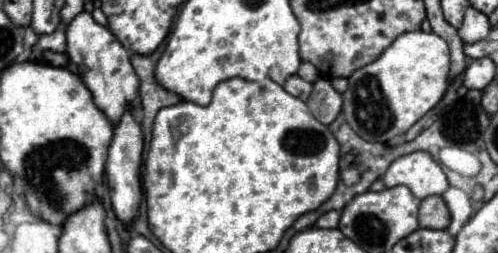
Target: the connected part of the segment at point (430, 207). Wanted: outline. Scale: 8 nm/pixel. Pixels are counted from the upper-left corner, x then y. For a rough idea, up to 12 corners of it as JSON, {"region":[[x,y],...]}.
{"region":[[442,196],[420,202],[420,228],[448,228],[450,212]]}

